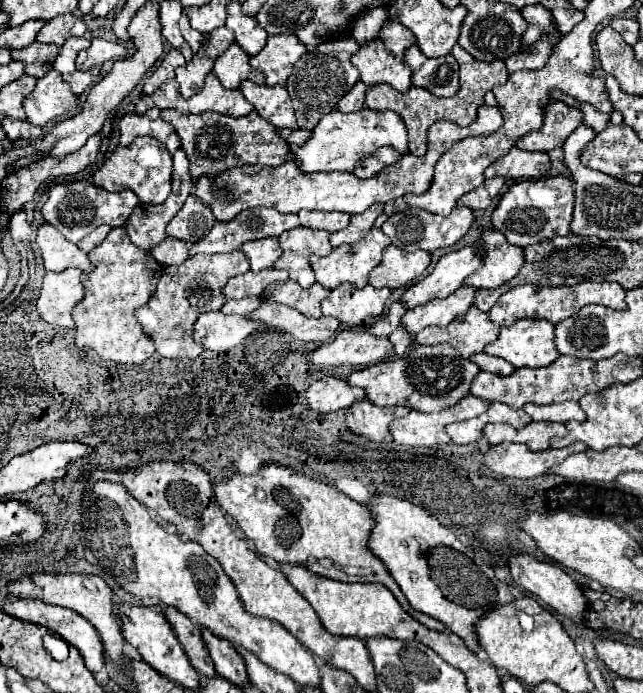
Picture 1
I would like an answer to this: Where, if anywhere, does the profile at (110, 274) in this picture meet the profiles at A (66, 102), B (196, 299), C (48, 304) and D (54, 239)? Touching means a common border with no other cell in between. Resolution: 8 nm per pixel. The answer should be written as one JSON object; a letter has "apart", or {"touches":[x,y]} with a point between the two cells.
{"A":"apart","B":{"touches":[143,306]},"C":{"touches":[78,302]},"D":{"touches":[91,264]}}

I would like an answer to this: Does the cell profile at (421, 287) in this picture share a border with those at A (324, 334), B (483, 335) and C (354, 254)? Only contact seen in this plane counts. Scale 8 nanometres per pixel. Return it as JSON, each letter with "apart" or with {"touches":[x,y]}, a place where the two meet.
{"A":"apart","B":"apart","C":"apart"}

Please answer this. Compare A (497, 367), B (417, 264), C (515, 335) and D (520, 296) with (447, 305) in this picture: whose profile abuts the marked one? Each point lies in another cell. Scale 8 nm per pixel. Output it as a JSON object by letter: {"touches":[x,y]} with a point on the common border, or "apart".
{"A":"apart","B":"apart","C":"apart","D":"apart"}

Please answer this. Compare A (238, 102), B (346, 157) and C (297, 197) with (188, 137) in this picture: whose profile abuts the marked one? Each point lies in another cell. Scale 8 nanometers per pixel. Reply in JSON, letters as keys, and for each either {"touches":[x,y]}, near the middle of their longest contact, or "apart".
{"A":{"touches":[222,113]},"B":{"touches":[289,152]},"C":{"touches":[241,165]}}

